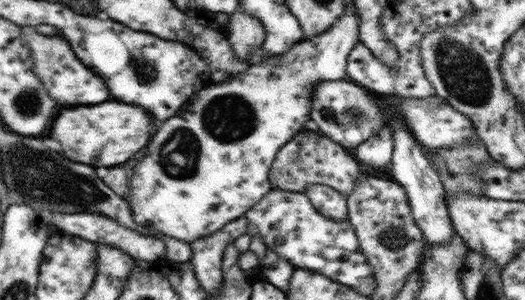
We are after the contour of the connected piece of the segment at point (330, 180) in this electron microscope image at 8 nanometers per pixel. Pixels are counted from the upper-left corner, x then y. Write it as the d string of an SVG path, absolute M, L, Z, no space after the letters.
M311 128L311 132L296 135L290 142L280 148L271 171L269 171L269 182L272 189L297 193L305 193L310 184L323 184L347 196L355 191L357 180L362 176L352 151L337 145L322 133L316 133L315 128Z

